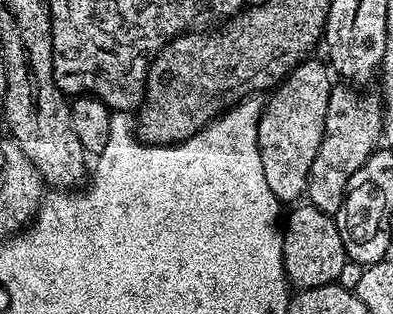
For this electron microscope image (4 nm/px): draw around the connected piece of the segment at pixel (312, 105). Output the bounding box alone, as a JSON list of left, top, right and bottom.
[258,59,332,202]

